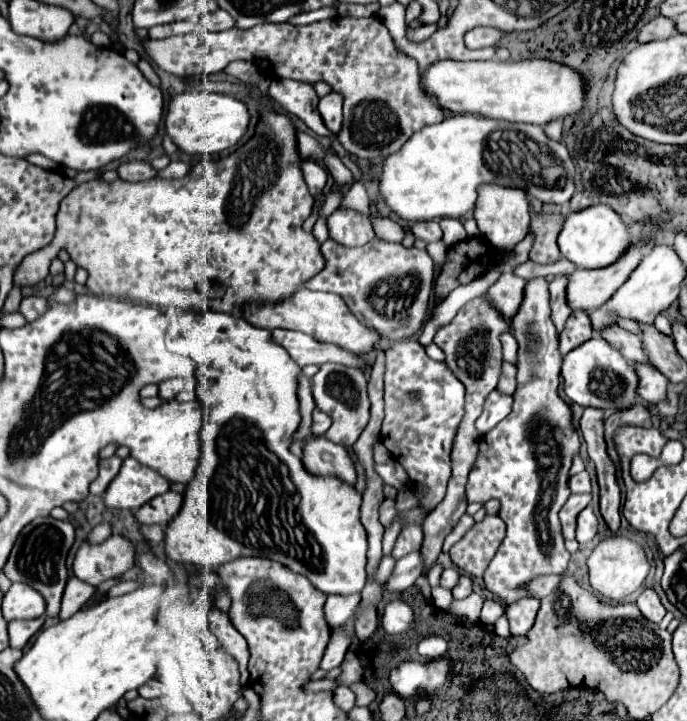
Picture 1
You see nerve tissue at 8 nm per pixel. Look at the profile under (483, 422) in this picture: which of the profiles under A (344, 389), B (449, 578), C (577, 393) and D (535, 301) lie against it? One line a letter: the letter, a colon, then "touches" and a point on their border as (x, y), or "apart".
A: apart
B: apart
C: apart
D: touches (502, 419)

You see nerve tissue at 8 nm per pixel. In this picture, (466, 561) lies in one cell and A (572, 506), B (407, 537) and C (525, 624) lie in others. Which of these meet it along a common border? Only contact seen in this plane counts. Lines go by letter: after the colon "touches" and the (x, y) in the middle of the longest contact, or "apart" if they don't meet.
A: apart
B: apart
C: apart

